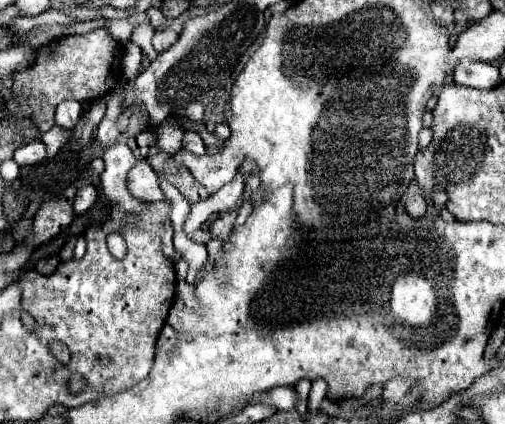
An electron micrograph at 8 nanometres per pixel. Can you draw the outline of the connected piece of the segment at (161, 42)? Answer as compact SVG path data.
M156 31L153 40L152 45L158 53L161 53L165 50L167 50L171 45L176 42L178 39L178 34L172 32L171 34L162 31Z

